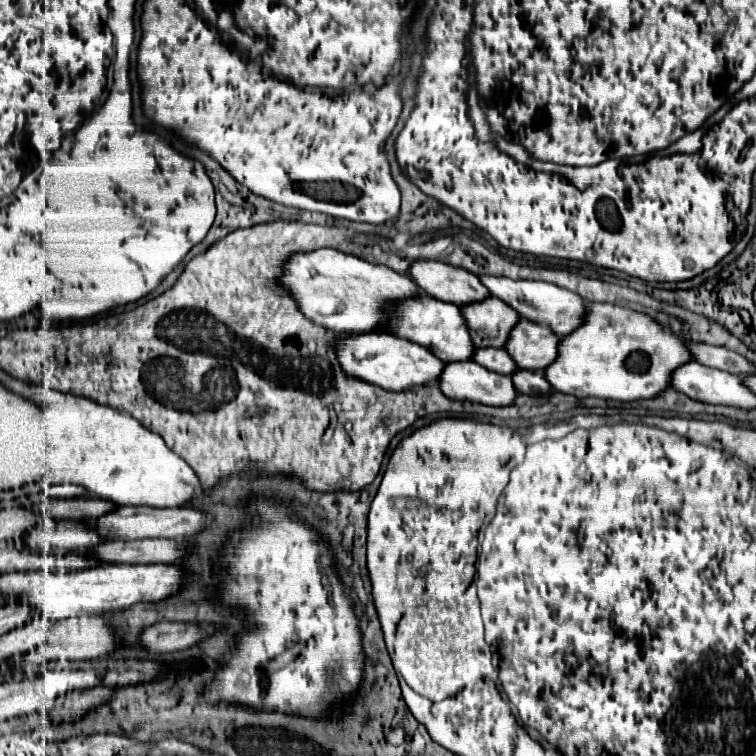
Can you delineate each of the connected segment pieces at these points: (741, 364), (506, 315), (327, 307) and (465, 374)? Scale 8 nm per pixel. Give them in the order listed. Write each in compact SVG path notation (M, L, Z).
M687 342L687 348L693 352L693 360L699 364L725 370L737 376L753 374L755 368L749 360L745 360L741 354L725 348L725 346L709 346L705 342Z
M487 296L481 302L461 306L461 314L469 324L469 336L477 348L503 348L511 328L517 324L517 312L503 300Z
M335 248L297 252L289 258L291 260L281 268L281 286L287 288L289 296L293 296L299 312L303 312L305 318L339 334L373 332L381 322L387 320L387 302L417 294L417 286L407 274L393 272L381 264L369 264L367 260L359 260L359 256L345 254Z
M473 360L447 364L445 372L441 372L441 380L437 382L441 392L449 398L489 406L509 406L517 396L509 376L489 372Z

